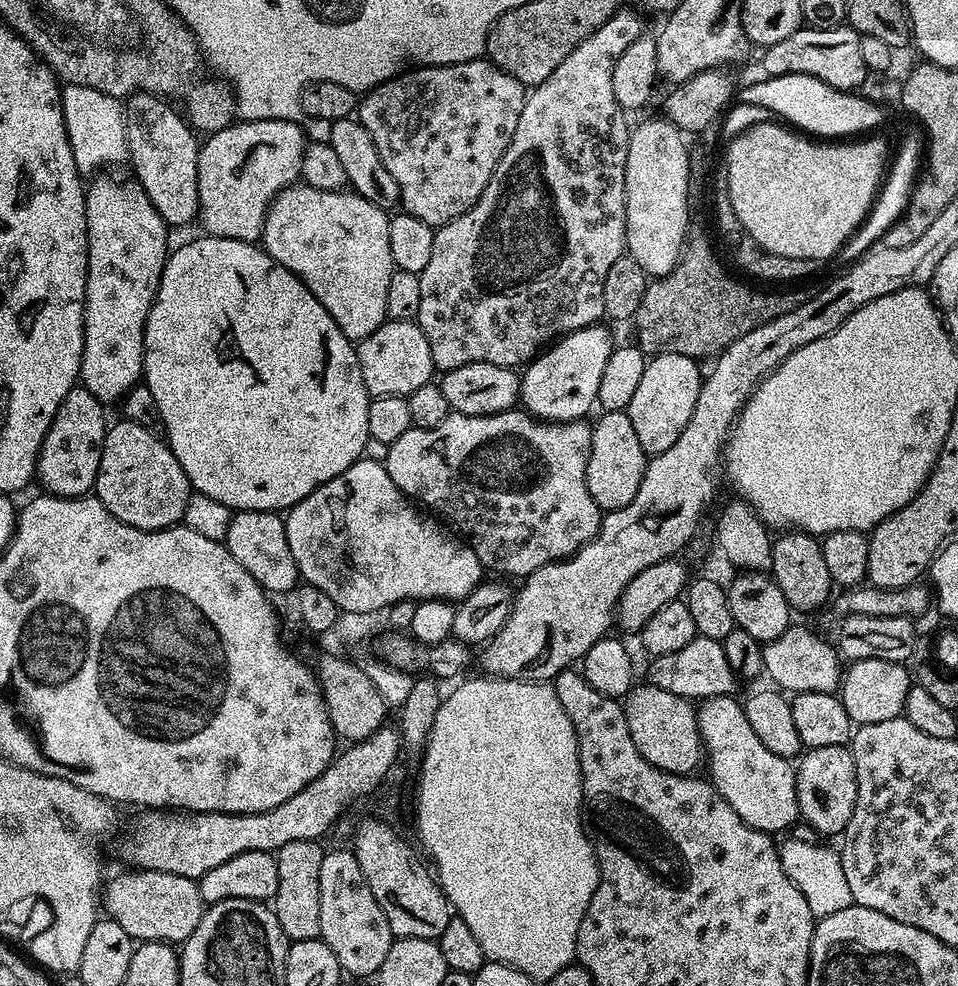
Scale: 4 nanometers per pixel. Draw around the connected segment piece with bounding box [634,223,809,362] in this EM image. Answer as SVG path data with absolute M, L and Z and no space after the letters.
M700 224L689 227L680 260L670 270L670 274L653 279L642 295L641 305L634 317L636 324L635 343L646 354L673 352L691 356L703 361L703 356L715 358L742 334L758 330L766 322L781 314L790 314L800 304L808 301L809 293L784 292L788 290L768 290L755 292L744 284L739 284L720 265L708 236Z

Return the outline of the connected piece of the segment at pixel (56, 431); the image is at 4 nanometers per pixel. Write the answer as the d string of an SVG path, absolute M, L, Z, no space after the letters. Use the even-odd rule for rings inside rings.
M82 386L72 388L70 394L66 394L62 406L58 406L58 414L54 414L54 422L42 442L36 463L35 479L38 484L40 480L45 493L54 496L87 496L95 489L106 431L104 412L105 405Z

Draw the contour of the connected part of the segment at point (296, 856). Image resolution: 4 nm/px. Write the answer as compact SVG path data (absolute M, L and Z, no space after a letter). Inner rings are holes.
M314 840L286 842L286 846L276 849L278 862L278 890L274 897L274 911L278 926L282 926L289 941L315 940L320 935L318 922L318 873L322 871L323 847Z

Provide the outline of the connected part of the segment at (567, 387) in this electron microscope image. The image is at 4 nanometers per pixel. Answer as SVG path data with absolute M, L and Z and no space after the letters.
M599 323L570 332L531 361L520 377L519 403L523 411L535 419L558 424L584 420L596 404L598 382L602 378L602 370L606 370L608 359L604 356L604 335L608 331L603 323Z

